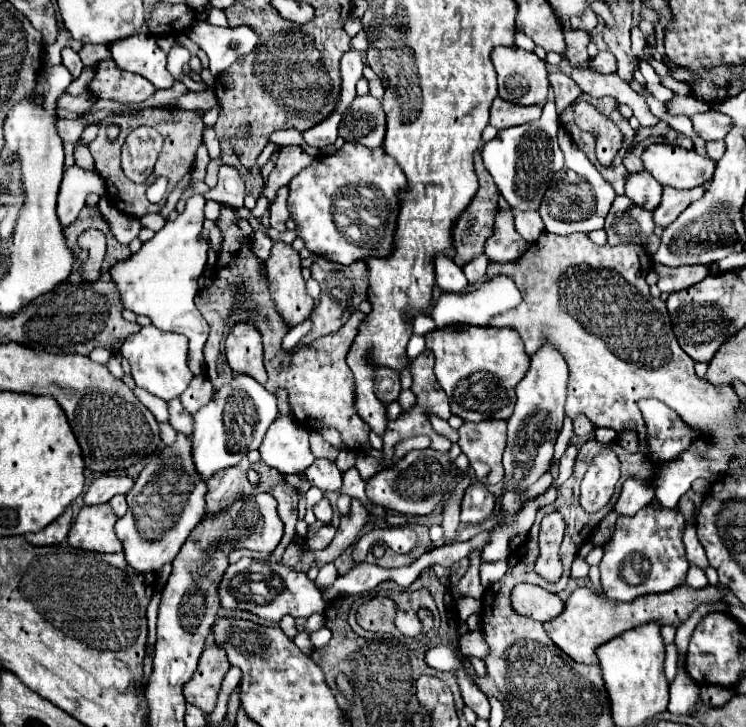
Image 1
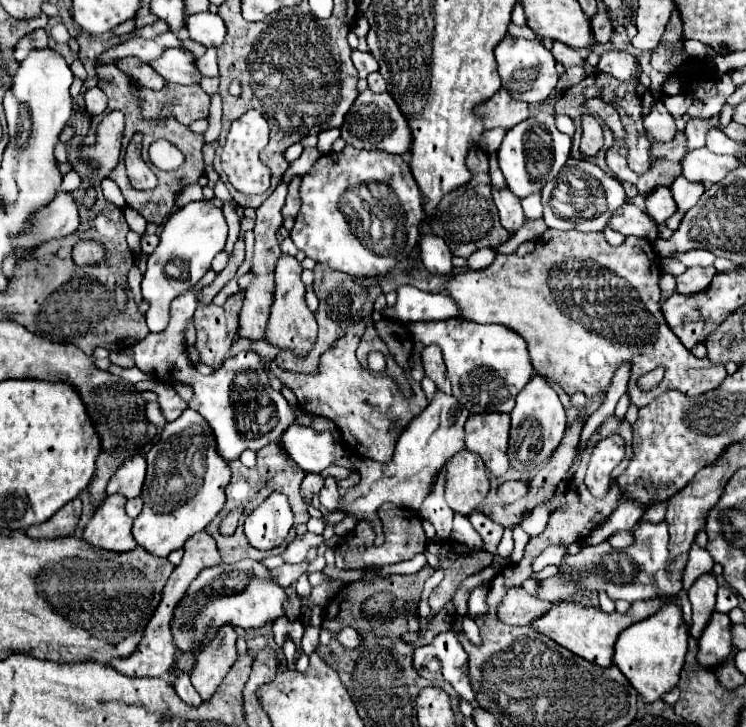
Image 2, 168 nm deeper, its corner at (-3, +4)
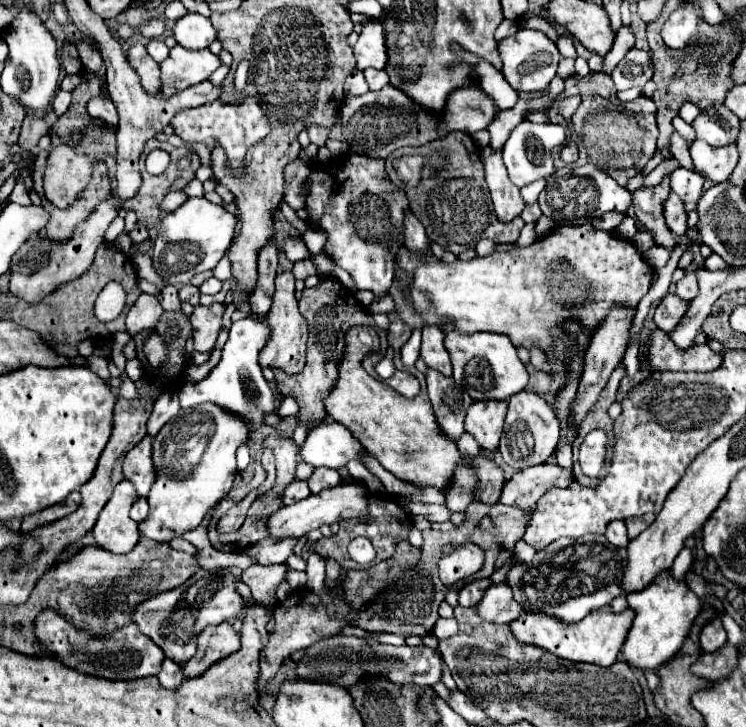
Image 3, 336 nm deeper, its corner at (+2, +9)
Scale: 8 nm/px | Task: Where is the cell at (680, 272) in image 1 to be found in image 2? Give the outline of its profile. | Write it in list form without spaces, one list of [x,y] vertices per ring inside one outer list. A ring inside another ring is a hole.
[[[688,267],[682,275],[676,277],[676,291],[682,295],[694,295],[706,289],[716,275],[714,267]]]

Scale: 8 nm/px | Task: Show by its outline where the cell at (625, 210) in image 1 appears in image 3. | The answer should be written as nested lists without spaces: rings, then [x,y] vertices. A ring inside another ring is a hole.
[[[607,212],[607,214],[599,216],[599,218],[595,218],[595,226],[597,226],[597,228],[601,228],[601,230],[611,232],[611,230],[615,230],[615,228],[621,224],[621,220],[623,220],[623,218],[625,218],[623,214],[617,214],[617,212]]]

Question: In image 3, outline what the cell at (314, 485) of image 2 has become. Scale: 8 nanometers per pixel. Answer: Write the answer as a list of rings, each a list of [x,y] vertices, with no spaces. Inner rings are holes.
[[[295,480],[295,482],[291,482],[291,484],[285,488],[281,502],[283,502],[285,506],[289,506],[289,504],[293,504],[293,502],[299,502],[299,500],[307,498],[309,494],[311,494],[311,492],[309,492],[309,486],[307,486],[307,480]]]

